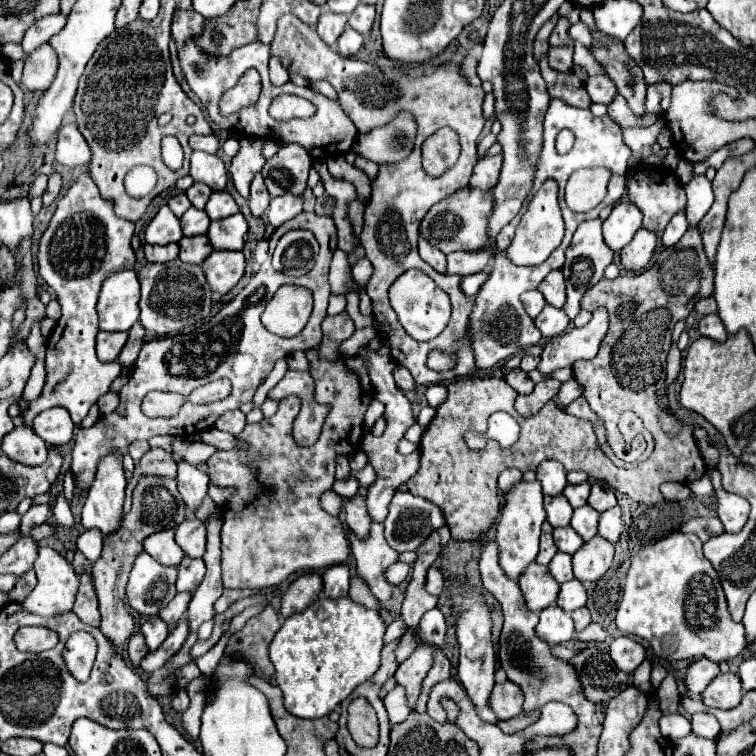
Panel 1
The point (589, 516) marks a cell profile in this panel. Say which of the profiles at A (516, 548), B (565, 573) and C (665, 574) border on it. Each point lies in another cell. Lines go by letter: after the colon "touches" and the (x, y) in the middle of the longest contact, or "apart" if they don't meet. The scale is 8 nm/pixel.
A: apart
B: apart
C: apart

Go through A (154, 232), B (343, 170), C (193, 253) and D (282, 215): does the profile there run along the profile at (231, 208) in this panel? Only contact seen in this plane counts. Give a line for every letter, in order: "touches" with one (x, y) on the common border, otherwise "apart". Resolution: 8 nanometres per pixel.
A: apart
B: apart
C: apart
D: apart

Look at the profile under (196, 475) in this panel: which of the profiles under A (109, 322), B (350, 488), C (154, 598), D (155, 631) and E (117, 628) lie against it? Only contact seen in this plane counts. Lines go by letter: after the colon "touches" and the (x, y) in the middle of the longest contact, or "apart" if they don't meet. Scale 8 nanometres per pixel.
A: apart
B: apart
C: apart
D: apart
E: touches (181, 496)

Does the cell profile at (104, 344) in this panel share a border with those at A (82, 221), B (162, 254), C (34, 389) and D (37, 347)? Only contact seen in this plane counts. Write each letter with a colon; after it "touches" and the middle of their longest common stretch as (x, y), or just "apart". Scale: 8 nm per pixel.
A: touches (96, 351)
B: apart
C: apart
D: apart

